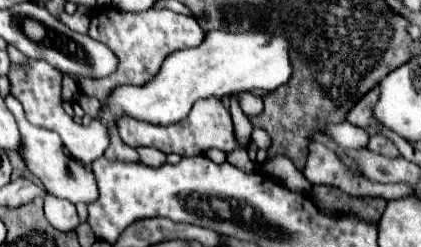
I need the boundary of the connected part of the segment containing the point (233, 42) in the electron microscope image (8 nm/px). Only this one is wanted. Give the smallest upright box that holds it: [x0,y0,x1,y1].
[99,27,293,125]

